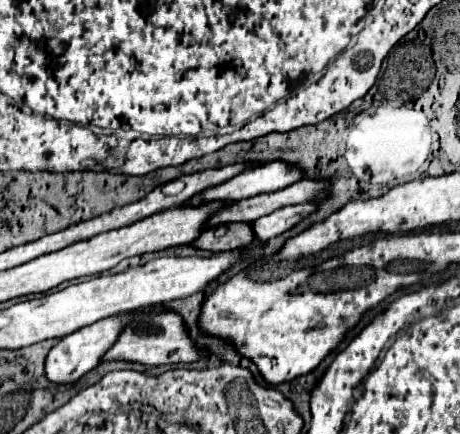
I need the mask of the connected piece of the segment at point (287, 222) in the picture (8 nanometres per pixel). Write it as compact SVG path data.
M305 202L305 204L295 204L295 206L285 206L269 216L263 216L259 220L253 222L253 230L255 230L255 236L263 242L291 230L295 224L299 224L299 220L303 220L305 216L317 212L317 206L311 204L311 202Z

